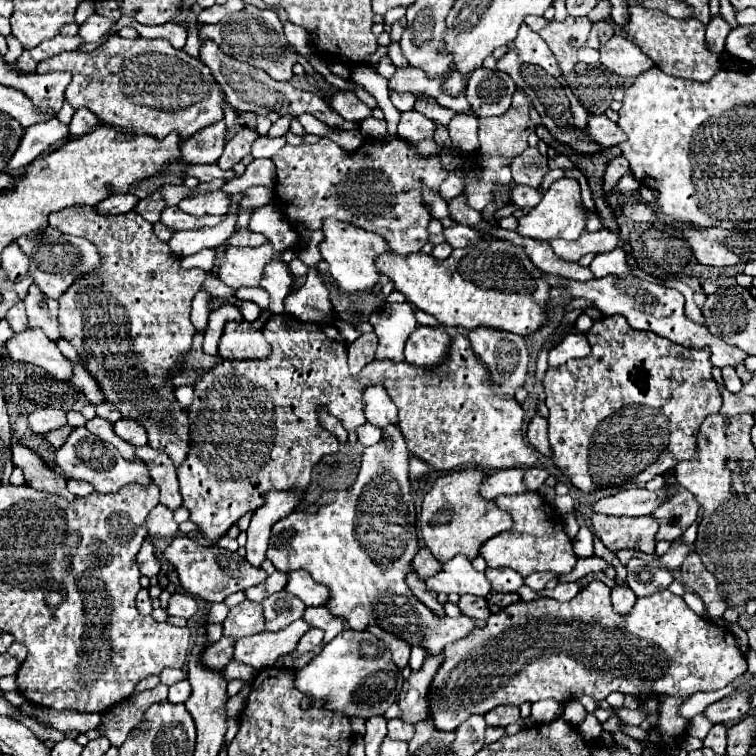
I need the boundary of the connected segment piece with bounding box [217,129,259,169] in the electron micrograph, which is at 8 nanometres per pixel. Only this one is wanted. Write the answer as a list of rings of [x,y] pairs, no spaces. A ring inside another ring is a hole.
[[[241,129],[227,145],[225,145],[225,151],[223,155],[219,157],[217,165],[221,169],[231,169],[235,163],[239,163],[245,155],[251,153],[251,145],[253,141],[257,139],[259,135],[253,131],[253,129]]]

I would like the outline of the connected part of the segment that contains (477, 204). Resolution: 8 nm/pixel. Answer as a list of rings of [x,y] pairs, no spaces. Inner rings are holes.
[[[515,91],[511,107],[499,115],[499,117],[481,117],[479,119],[479,155],[477,155],[477,167],[475,167],[475,177],[473,181],[467,181],[465,185],[465,197],[467,205],[475,211],[481,211],[493,195],[493,181],[511,181],[510,163],[513,157],[523,153],[527,149],[527,137],[529,133],[535,131],[535,125],[529,117],[529,101],[525,93]]]

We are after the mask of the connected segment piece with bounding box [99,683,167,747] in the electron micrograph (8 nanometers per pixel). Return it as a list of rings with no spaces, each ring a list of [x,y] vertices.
[[[159,683],[155,689],[143,691],[135,697],[131,697],[127,703],[117,703],[113,709],[109,709],[103,715],[103,721],[99,725],[101,735],[105,735],[111,741],[111,745],[115,745],[115,747],[123,745],[129,731],[141,723],[143,713],[153,703],[161,703],[165,699],[167,699],[167,685]]]

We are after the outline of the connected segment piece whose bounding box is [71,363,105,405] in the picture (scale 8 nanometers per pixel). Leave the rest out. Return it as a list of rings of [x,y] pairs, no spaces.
[[[73,363],[73,367],[77,369],[77,373],[73,375],[73,385],[89,399],[89,403],[93,403],[93,405],[101,405],[101,403],[105,403],[105,395],[101,393],[101,389],[99,389],[99,385],[97,385],[97,381],[81,367],[81,365],[77,365],[77,363]]]

